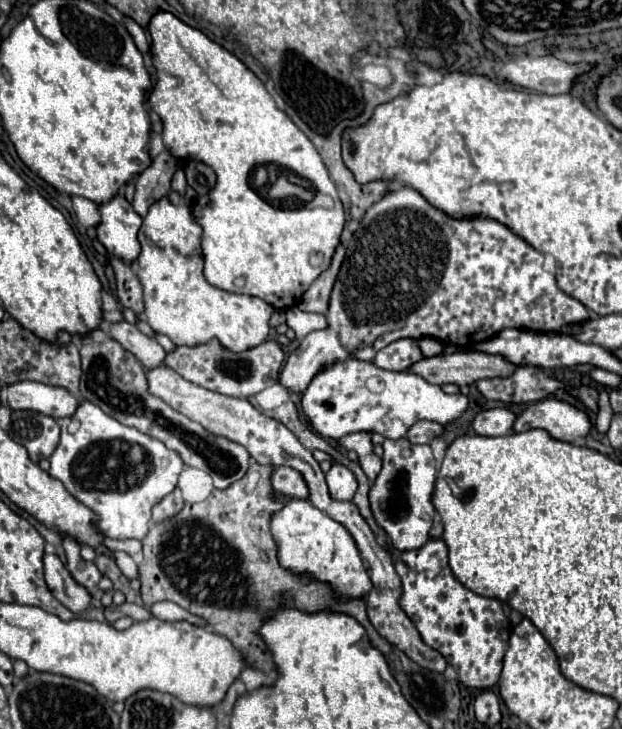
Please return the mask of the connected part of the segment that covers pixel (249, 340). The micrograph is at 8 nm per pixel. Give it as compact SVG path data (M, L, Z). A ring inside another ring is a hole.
M161 197L149 207L149 213L143 217L143 225L137 233L137 239L141 243L141 253L137 257L137 275L143 285L145 319L155 333L167 335L175 345L197 345L199 341L209 341L211 337L217 337L223 345L227 345L227 349L251 349L251 345L259 345L259 341L267 339L269 317L273 313L273 307L259 297L227 293L209 285L203 277L201 235L203 229L193 219L191 207L173 205L167 197Z

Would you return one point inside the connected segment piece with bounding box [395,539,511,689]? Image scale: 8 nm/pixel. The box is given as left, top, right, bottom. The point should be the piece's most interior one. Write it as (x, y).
(472, 633)

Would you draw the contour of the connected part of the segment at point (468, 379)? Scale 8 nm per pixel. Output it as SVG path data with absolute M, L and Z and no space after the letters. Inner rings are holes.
M459 351L451 355L423 357L421 361L409 367L411 373L421 375L427 383L433 385L471 385L487 377L505 377L515 371L515 365L481 351Z

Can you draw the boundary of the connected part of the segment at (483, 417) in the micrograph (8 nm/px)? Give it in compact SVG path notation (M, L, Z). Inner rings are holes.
M495 407L495 409L487 409L481 411L475 421L473 421L473 429L479 435L487 435L487 437L497 437L497 435L507 435L515 423L515 413L511 409L505 407Z

